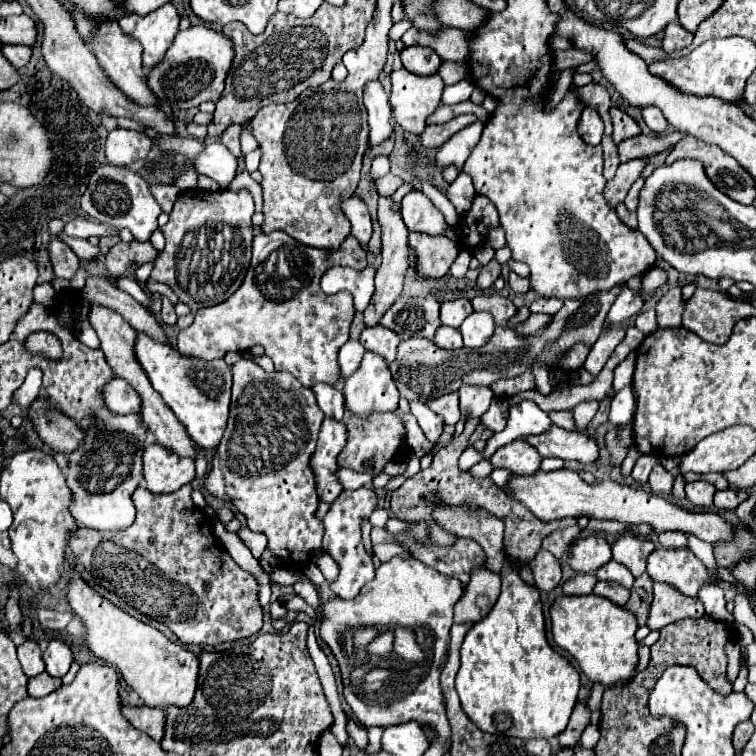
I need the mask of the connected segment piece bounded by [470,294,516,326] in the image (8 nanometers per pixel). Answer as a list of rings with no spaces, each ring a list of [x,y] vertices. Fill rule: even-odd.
[[[492,294],[492,296],[476,296],[470,300],[474,310],[486,310],[494,316],[496,326],[506,326],[508,320],[516,314],[516,306],[512,304],[510,298],[504,298],[500,294]]]

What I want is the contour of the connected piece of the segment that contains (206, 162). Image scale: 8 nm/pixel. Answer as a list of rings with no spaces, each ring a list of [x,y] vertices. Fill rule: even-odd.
[[[208,140],[204,152],[198,156],[198,160],[192,162],[196,166],[198,174],[210,176],[214,182],[218,182],[220,188],[228,188],[230,182],[236,178],[238,160],[230,154],[230,150],[220,144]]]

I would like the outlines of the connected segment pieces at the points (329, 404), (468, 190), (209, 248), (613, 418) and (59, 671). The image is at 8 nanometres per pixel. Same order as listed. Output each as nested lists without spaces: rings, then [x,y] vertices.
[[[318,384],[312,390],[316,394],[320,410],[328,418],[342,420],[342,416],[344,416],[344,396],[342,396],[342,392],[338,388],[334,388],[334,386],[328,386],[328,384]]]
[[[460,172],[458,178],[446,188],[446,196],[456,206],[458,214],[466,212],[470,208],[472,196],[474,196],[474,186],[472,186],[470,176],[466,172]]]
[[[184,190],[170,212],[168,224],[162,226],[166,246],[154,260],[150,280],[170,286],[180,302],[188,304],[192,312],[224,302],[238,290],[250,264],[254,236],[250,230],[252,214],[254,202],[246,190]]]
[[[630,386],[626,390],[620,390],[610,404],[610,412],[608,412],[608,426],[618,426],[618,424],[628,424],[632,422],[634,416],[634,392],[630,390]]]
[[[50,640],[42,658],[44,658],[44,664],[46,664],[46,672],[62,678],[72,664],[72,650],[62,640]]]

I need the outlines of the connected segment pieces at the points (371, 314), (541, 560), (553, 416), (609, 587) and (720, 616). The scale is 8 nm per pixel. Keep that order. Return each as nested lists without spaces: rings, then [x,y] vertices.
[[[380,196],[378,200],[378,222],[382,226],[382,266],[376,270],[376,290],[370,306],[364,310],[364,324],[378,326],[384,312],[394,304],[402,292],[404,272],[408,268],[408,228],[402,222],[402,216],[392,208],[392,196]]]
[[[540,550],[538,558],[534,558],[534,562],[530,566],[532,566],[532,572],[534,572],[536,586],[542,592],[552,592],[560,584],[560,580],[562,580],[560,562],[550,552]]]
[[[562,410],[562,412],[550,412],[548,414],[550,416],[550,420],[556,424],[556,426],[560,426],[560,428],[566,428],[566,430],[572,430],[572,412],[570,410]]]
[[[598,582],[598,584],[594,586],[594,594],[612,600],[612,602],[618,604],[618,606],[624,606],[624,604],[628,602],[628,598],[630,598],[630,590],[628,590],[628,588],[622,588],[622,586],[616,584],[616,582]]]
[[[702,584],[702,590],[698,590],[698,598],[702,600],[706,614],[710,614],[714,620],[722,620],[732,624],[734,618],[726,610],[726,600],[724,600],[724,590],[716,584]]]

